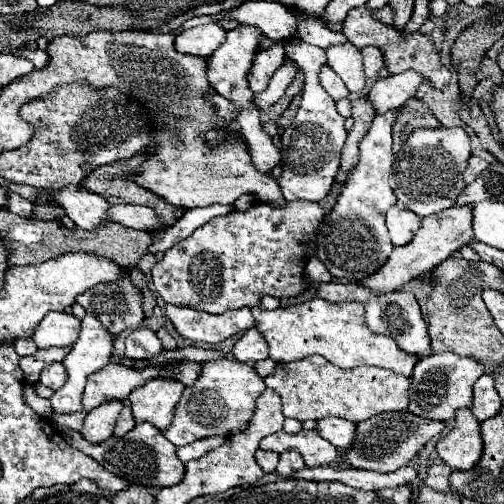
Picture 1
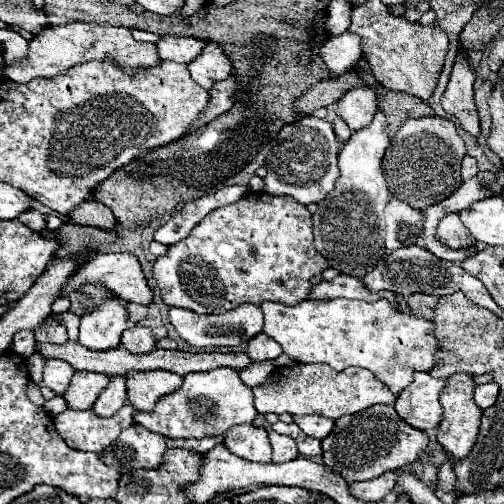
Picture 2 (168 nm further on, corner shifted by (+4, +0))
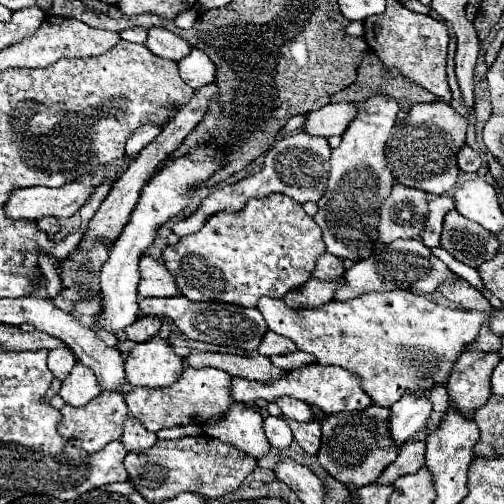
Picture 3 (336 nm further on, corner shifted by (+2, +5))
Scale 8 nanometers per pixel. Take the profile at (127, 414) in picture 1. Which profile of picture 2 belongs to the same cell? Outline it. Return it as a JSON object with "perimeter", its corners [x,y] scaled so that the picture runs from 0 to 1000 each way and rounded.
{"perimeter":[[[246,804],[238,815],[230,815],[214,831],[194,827],[183,812],[175,815],[131,812],[127,819],[107,827],[107,843],[135,887],[202,899],[214,887],[214,879],[234,871],[242,851],[266,839],[262,835],[266,819],[270,812],[262,804]]]}

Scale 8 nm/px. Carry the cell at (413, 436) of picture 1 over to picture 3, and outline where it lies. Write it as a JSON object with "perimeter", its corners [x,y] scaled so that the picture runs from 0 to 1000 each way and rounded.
{"perimeter":[[[738,802],[726,813],[655,821],[635,833],[639,841],[639,885],[631,913],[639,929],[679,960],[726,964],[750,952],[758,933],[782,917],[794,885],[774,861],[774,810]]]}

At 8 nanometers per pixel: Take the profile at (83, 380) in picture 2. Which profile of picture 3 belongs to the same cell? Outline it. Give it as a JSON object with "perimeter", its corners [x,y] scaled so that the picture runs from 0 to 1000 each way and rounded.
{"perimeter":[[[151,722],[139,746],[123,758],[123,770],[115,782],[139,806],[167,806],[198,782],[198,766],[187,738],[175,726]]]}

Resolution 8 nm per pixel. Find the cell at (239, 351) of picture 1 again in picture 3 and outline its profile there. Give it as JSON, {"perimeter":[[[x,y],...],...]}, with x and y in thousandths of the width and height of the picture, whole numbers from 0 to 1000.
{"perimeter":[[[528,659],[516,687],[512,687],[512,702],[520,706],[544,706],[544,702],[575,702],[583,698],[587,687],[575,671],[563,671],[556,663],[544,659]]]}

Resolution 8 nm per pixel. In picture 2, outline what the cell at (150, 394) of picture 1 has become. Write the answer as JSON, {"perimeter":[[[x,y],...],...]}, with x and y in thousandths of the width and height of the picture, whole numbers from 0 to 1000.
{"perimeter":[[[310,732],[310,736],[258,736],[250,744],[254,796],[270,815],[298,815],[298,808],[325,784],[349,776],[361,764],[361,748]]]}

